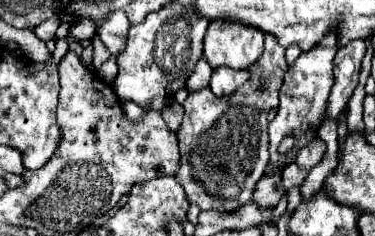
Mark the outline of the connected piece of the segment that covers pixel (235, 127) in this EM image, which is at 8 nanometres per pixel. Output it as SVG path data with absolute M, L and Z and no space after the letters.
M264 34L264 54L248 68L250 80L240 86L240 90L232 92L230 96L214 96L212 90L206 86L198 92L190 92L184 106L184 122L178 128L176 136L180 142L180 170L174 176L184 192L190 204L196 204L200 210L216 210L216 212L236 212L240 206L250 202L252 190L256 188L256 182L260 180L260 174L264 174L270 154L268 154L268 112L278 106L278 92L282 86L284 70L288 70L288 64L284 60L284 48L276 42L272 34Z

